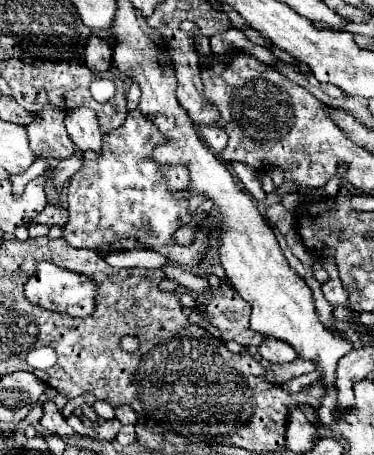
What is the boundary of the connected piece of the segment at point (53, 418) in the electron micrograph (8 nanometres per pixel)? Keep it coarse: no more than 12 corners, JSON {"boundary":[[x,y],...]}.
{"boundary":[[52,401],[44,403],[40,427],[62,439],[76,433]]}

